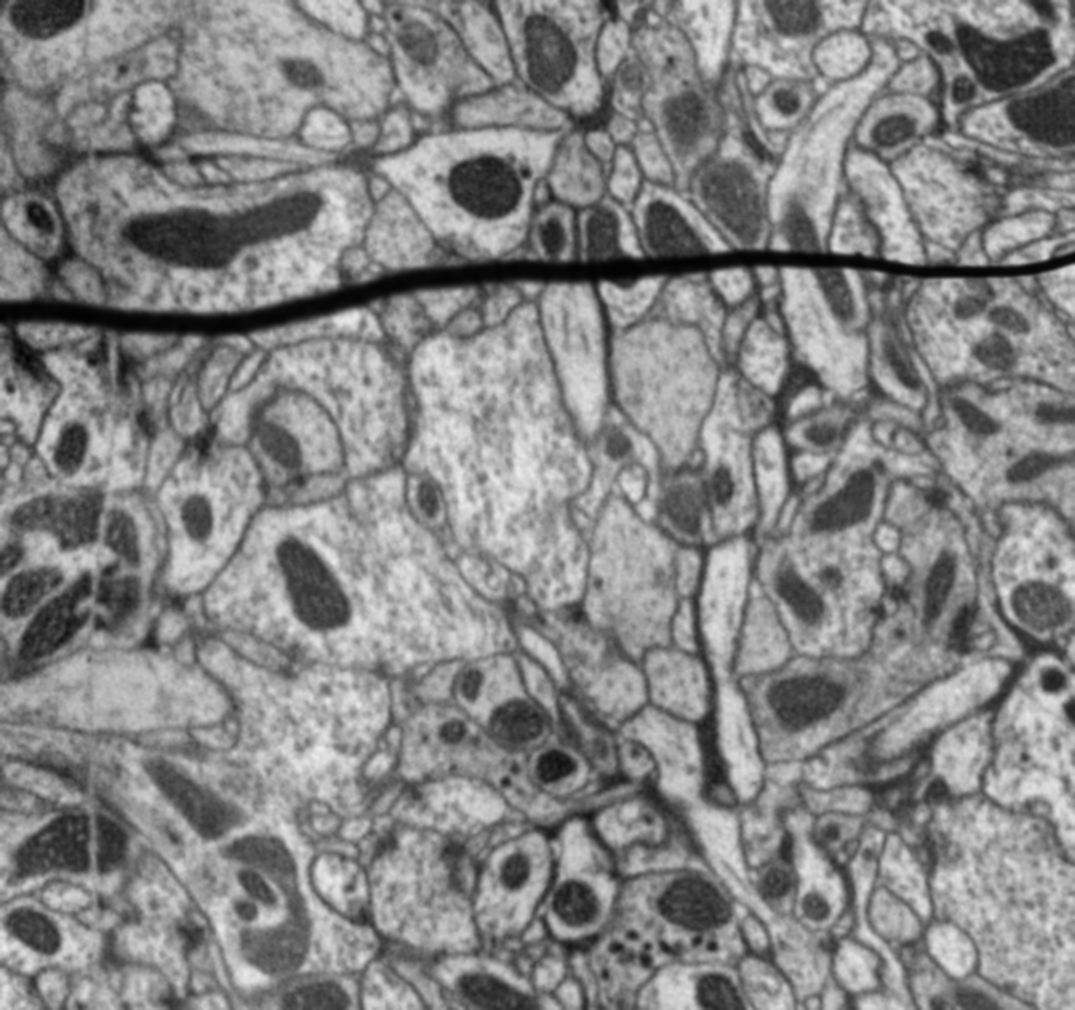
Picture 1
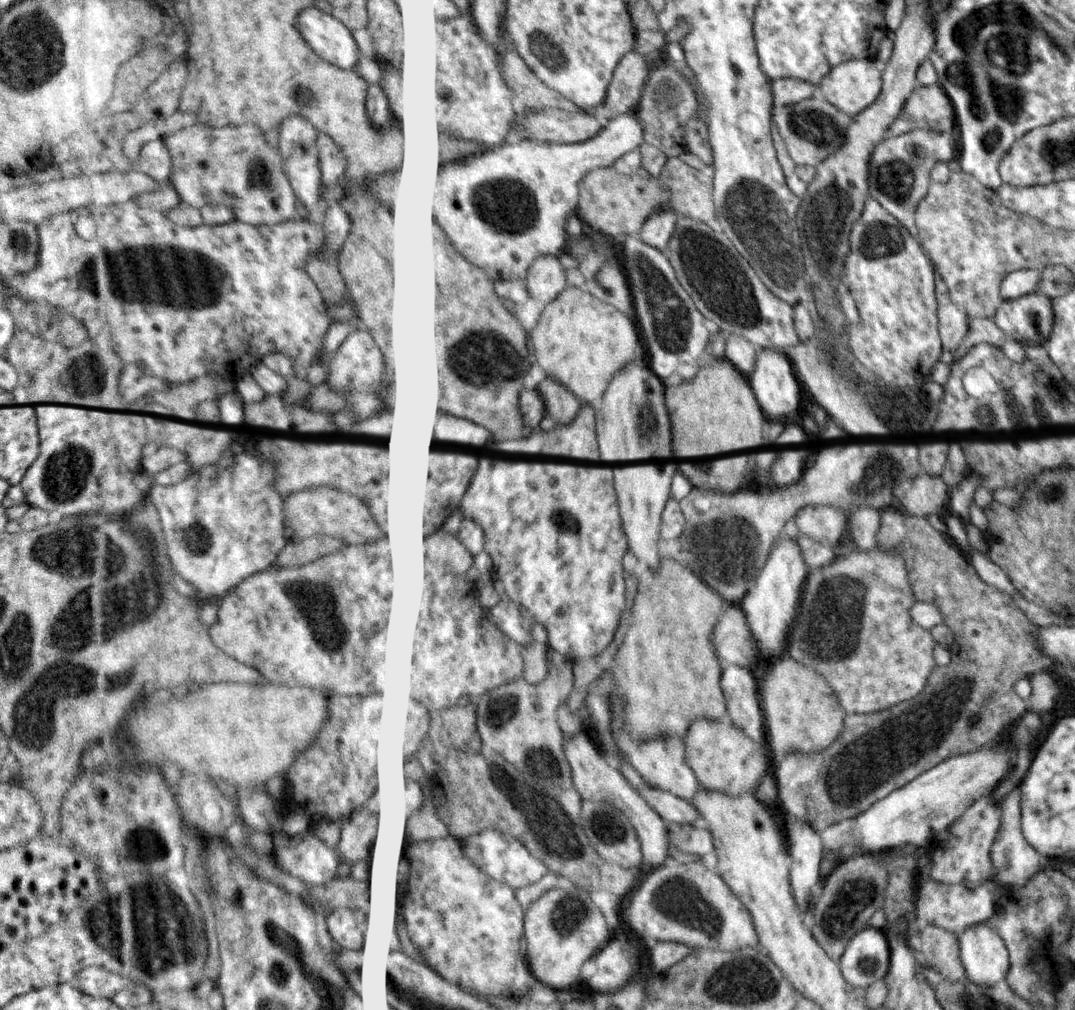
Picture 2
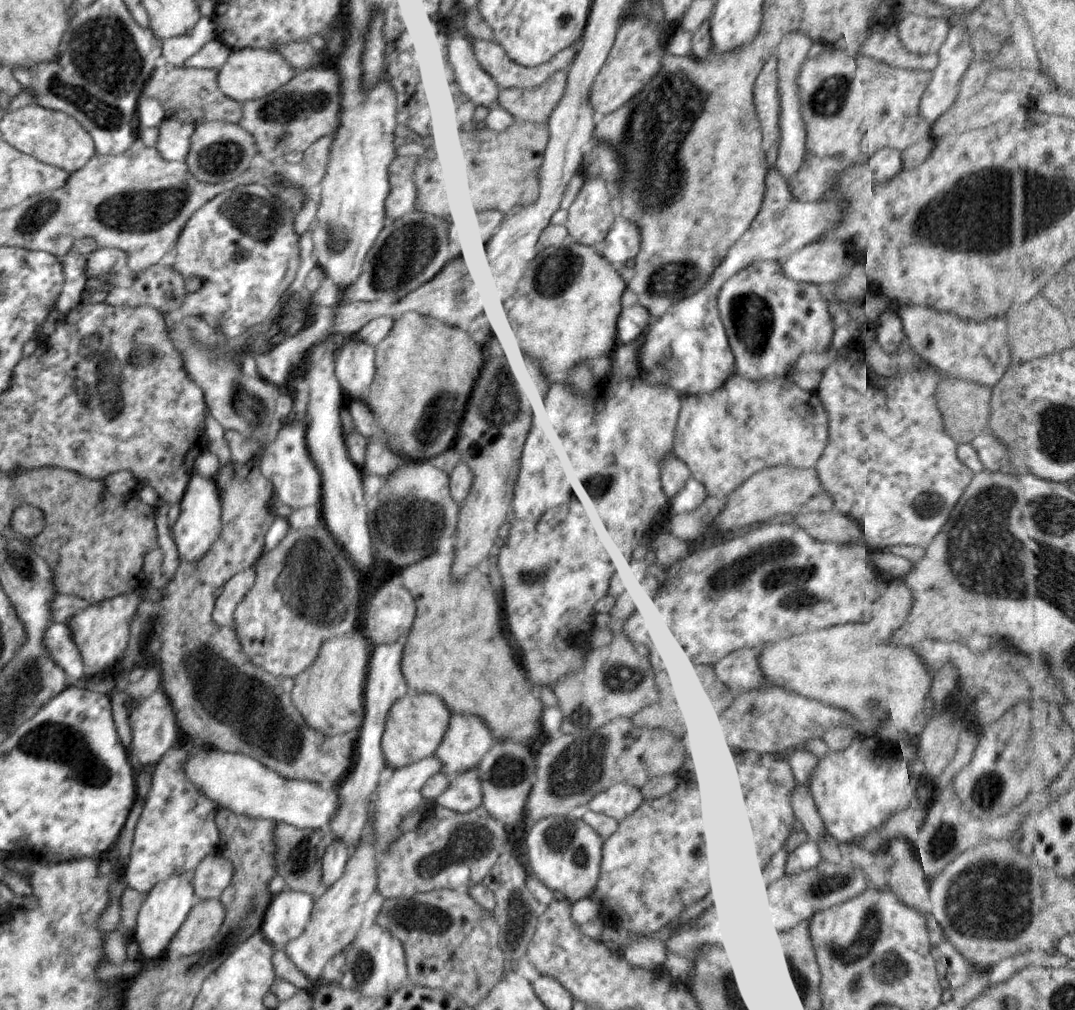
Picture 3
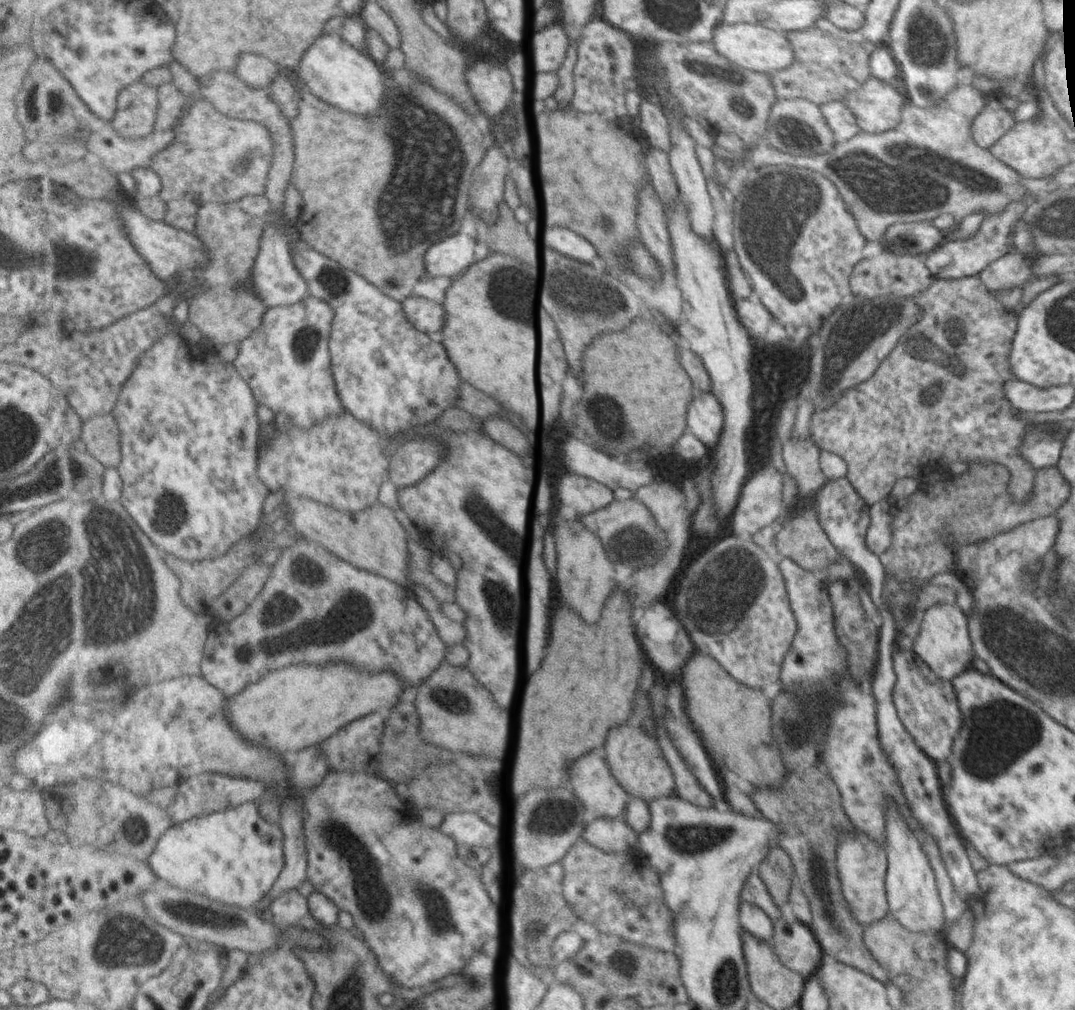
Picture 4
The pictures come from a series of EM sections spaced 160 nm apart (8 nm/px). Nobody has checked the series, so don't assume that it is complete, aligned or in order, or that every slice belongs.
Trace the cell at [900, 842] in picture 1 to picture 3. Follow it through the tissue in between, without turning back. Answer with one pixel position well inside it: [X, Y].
[213, 876]

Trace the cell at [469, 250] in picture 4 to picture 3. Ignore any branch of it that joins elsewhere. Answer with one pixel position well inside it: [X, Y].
[621, 244]

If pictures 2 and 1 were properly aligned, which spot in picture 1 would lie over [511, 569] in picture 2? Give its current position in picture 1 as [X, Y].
[474, 526]

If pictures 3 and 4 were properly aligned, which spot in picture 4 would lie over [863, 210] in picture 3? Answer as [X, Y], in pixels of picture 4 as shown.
[200, 261]

